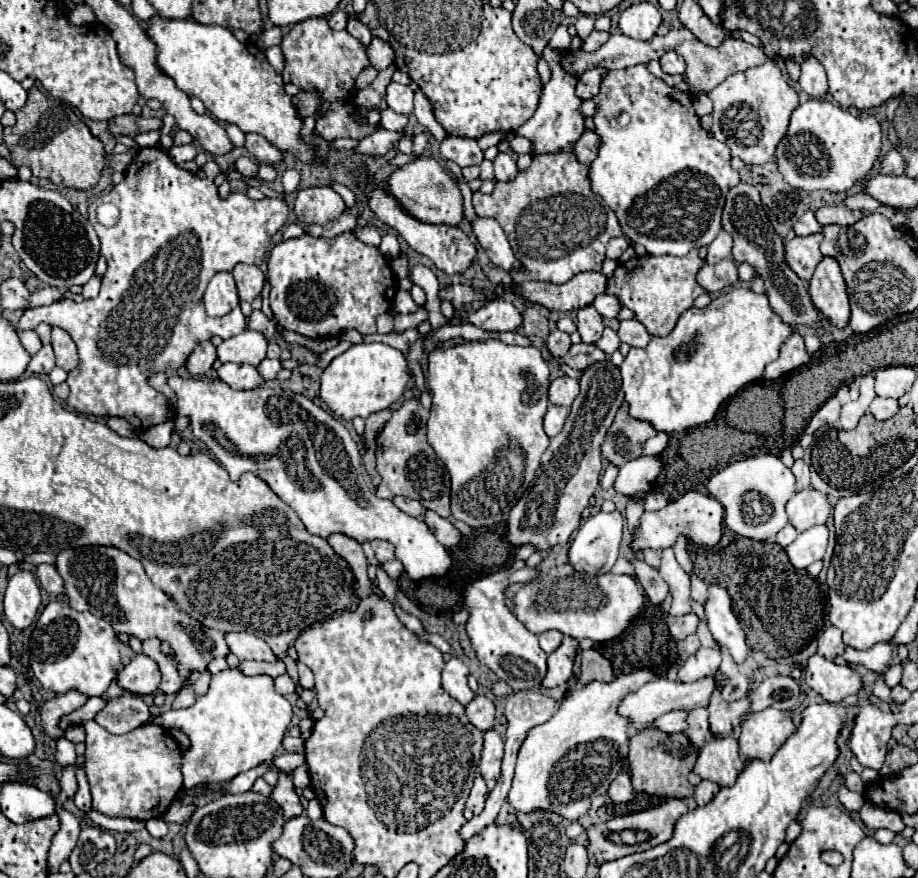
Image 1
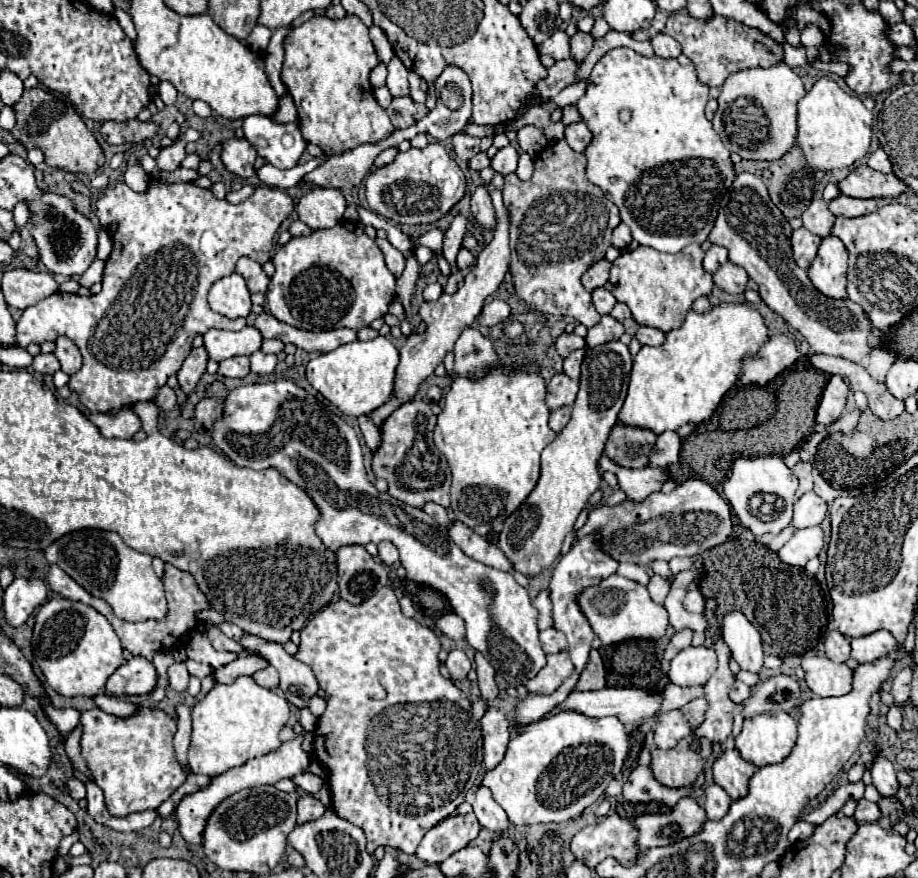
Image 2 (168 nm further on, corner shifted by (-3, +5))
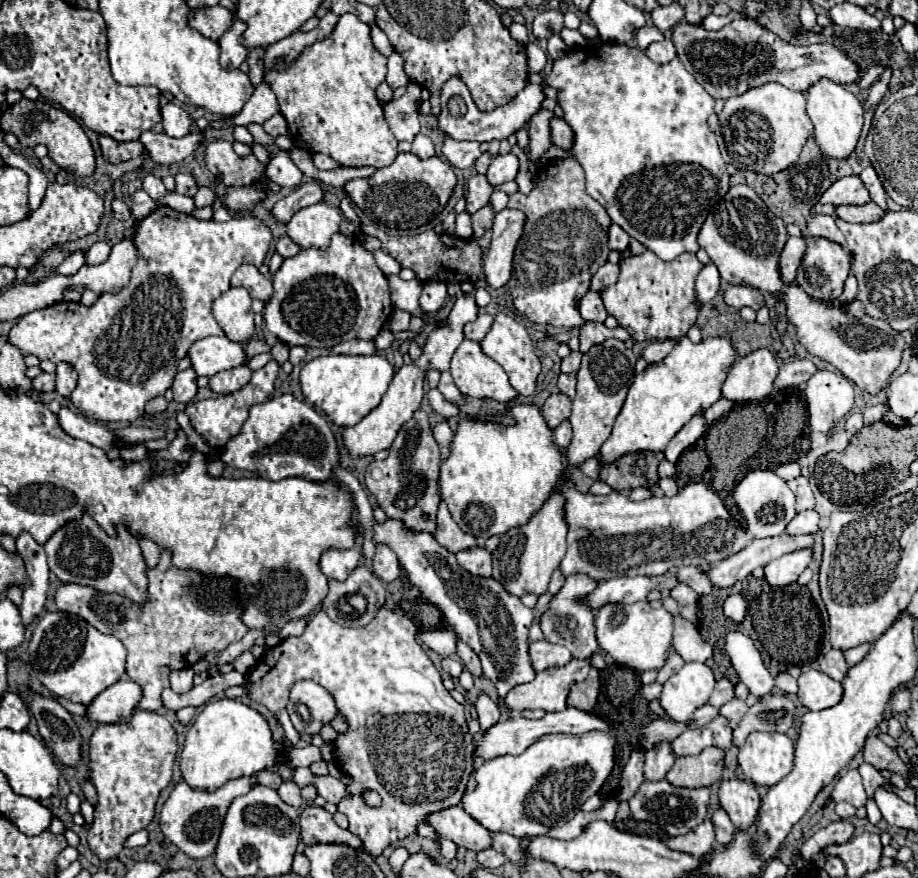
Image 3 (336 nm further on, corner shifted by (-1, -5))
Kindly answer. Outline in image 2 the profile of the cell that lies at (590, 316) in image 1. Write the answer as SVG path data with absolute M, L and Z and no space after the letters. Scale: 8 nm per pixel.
M566 140L554 142L536 158L532 178L522 182L516 174L508 174L502 194L510 220L510 272L516 294L538 312L572 316L586 328L594 328L602 316L596 312L590 292L582 288L580 276L604 258L620 214L586 178L586 156L574 152Z

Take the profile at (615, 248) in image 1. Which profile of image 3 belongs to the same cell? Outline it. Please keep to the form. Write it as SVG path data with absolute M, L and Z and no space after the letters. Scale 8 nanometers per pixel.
M616 224L610 226L610 230L608 230L608 244L610 244L612 250L618 250L618 252L626 250L628 248L628 240L630 240L630 236L620 226L616 226Z

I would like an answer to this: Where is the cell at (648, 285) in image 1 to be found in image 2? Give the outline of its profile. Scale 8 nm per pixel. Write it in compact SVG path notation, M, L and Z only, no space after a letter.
M690 244L676 254L664 254L648 246L638 246L636 250L624 250L614 260L606 286L618 302L628 304L638 324L670 332L684 324L684 316L692 308L694 300L708 296L714 288L712 274L702 268L702 260L704 250L700 244Z

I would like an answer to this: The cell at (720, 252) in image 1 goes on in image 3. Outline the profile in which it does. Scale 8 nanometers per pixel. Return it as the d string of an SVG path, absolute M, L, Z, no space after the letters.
M714 264L704 266L696 278L696 288L694 288L696 290L696 302L704 306L706 302L710 302L718 294L718 288L720 288L718 268Z

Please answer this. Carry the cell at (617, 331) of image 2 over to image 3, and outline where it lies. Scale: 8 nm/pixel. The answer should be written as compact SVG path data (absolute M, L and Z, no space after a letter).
M584 322L584 326L580 326L580 352L588 352L592 346L604 342L604 338L618 338L618 340L628 340L630 334L618 326L614 330L608 330L604 324L598 322Z

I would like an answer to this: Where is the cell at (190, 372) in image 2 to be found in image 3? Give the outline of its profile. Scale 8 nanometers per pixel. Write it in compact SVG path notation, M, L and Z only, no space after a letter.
M192 368L178 372L172 384L172 392L174 392L174 400L176 402L190 402L196 396L196 372Z

